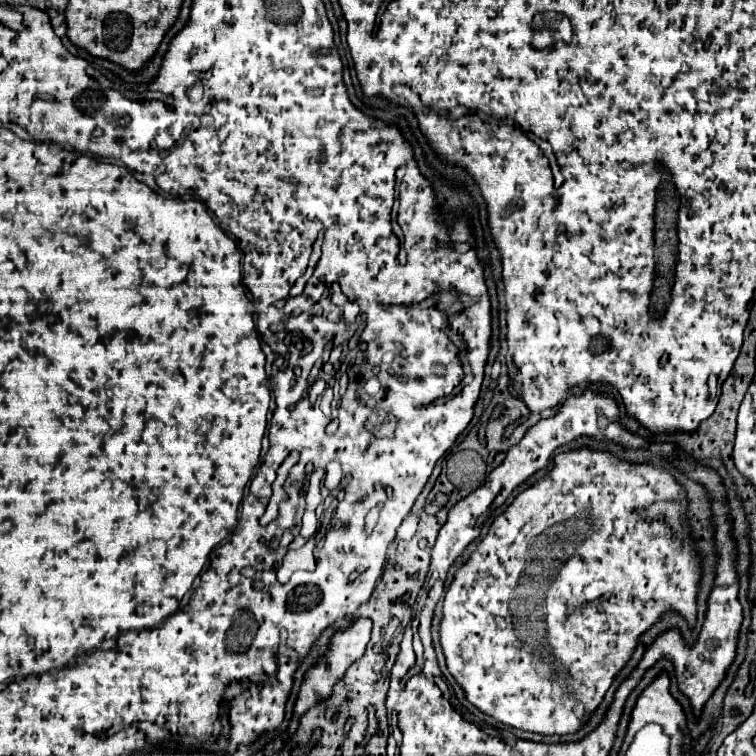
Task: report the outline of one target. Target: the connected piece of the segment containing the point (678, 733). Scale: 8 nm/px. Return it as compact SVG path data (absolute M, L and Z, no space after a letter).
M662 674L640 694L636 708L632 710L628 734L636 734L646 724L660 724L668 738L678 740L678 744L684 742L684 738L688 736L686 718L668 688L670 680L666 674Z

